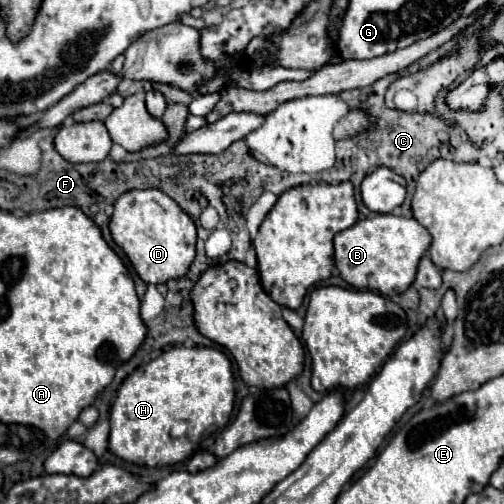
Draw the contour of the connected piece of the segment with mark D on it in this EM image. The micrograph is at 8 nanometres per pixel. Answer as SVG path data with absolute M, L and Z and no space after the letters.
M158 188L130 190L122 194L114 204L110 232L146 284L162 284L172 278L182 278L196 254L194 220Z

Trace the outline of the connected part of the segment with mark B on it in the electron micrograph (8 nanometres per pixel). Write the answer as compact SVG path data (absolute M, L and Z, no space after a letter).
M378 214L372 220L358 220L352 228L336 234L336 268L340 270L340 276L354 288L374 290L382 296L402 294L414 282L418 262L426 254L430 242L430 232L418 224L416 218Z

